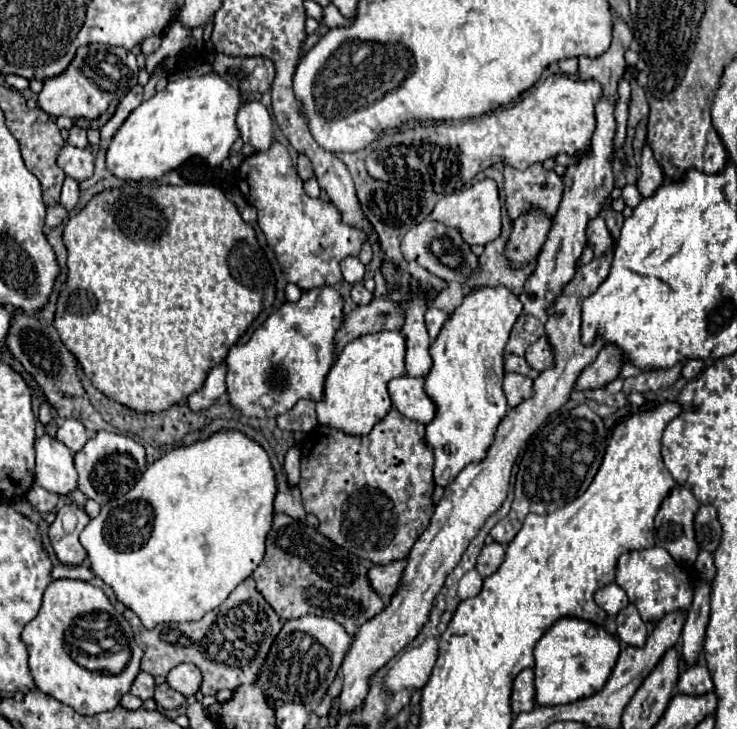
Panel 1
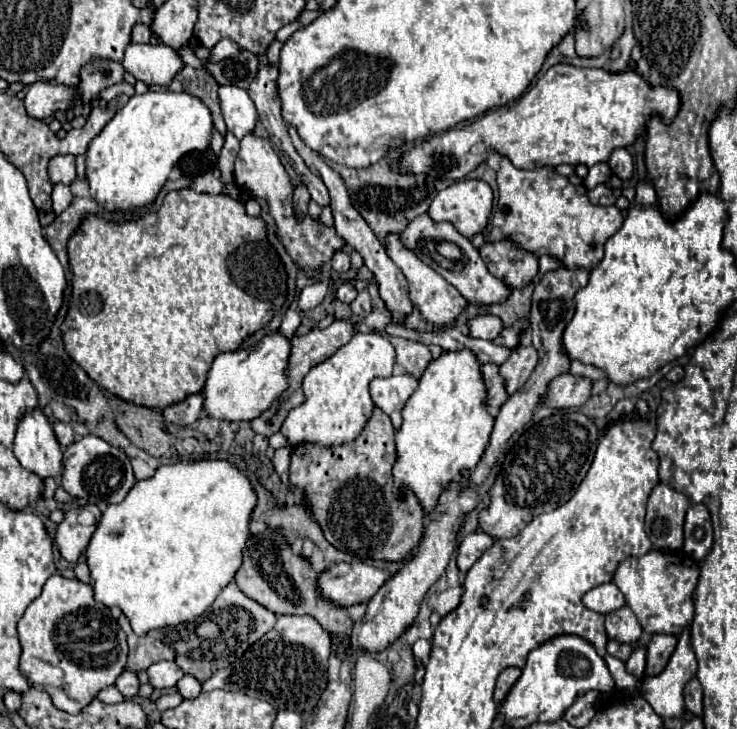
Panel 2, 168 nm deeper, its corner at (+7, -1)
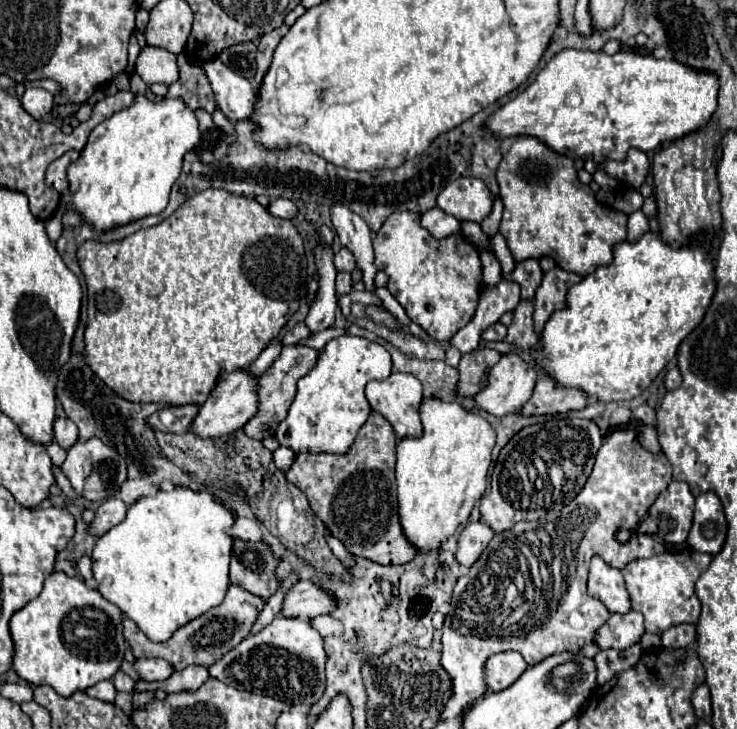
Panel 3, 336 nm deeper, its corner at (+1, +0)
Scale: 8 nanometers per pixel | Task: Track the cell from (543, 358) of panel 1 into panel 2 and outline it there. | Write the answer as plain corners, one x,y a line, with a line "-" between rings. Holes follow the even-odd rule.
517,346
511,356
507,358
505,364
499,366
501,376
507,382
507,392
513,394
515,390
519,390
525,380
531,376
535,364
537,364
537,350
533,346

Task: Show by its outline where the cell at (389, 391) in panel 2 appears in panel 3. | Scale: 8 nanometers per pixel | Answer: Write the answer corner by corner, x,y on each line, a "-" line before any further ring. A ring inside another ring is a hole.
393,371
383,381
371,381
365,387
365,397
367,397
371,409
381,413
391,423
391,427
393,427
393,431
399,439
423,435
423,425
421,425
421,419
419,419
419,405
421,405
423,395
421,395
421,383
413,375

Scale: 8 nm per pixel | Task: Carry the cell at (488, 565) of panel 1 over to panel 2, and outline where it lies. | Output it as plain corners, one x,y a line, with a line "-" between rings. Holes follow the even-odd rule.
481,530
465,536
459,546
459,554
457,554
459,570
467,572
483,556
483,552
489,550
491,546
493,546
493,538

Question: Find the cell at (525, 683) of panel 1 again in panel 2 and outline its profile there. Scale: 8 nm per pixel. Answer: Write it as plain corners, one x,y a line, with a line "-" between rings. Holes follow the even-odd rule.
507,668
499,674
497,678
497,686
495,686
495,704
501,706
501,702
505,700
505,696
509,694
509,690
513,688
513,684
519,680
521,670
519,668

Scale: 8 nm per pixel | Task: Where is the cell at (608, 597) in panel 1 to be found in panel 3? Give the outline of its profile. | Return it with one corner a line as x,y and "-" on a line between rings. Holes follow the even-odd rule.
595,555
591,559
589,569
589,593
603,601
603,605
611,613
627,613
631,611
629,593
625,589
625,581
619,569
609,567
603,557

